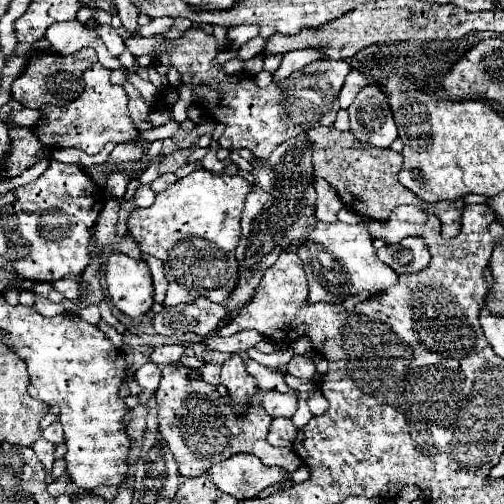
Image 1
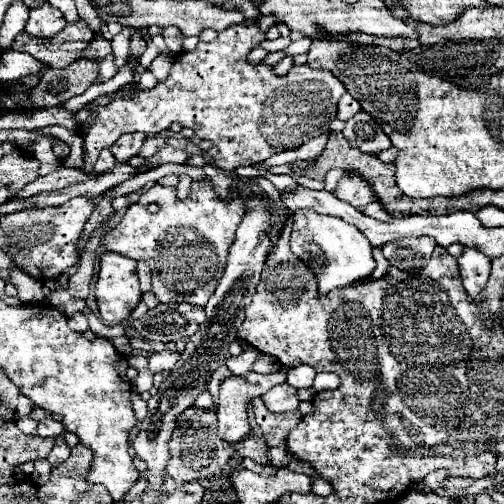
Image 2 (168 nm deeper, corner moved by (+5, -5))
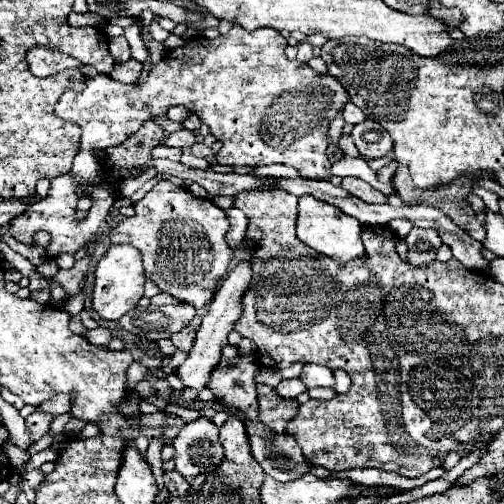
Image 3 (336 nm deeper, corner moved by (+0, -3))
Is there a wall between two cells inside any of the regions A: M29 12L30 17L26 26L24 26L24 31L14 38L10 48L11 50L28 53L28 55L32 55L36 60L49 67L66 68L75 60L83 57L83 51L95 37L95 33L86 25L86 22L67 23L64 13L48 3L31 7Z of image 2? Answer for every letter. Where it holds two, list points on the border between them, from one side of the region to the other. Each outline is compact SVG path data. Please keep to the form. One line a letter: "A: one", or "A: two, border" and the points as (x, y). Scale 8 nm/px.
A: two, border (67, 23), (52, 37), (34, 37), (22, 31)

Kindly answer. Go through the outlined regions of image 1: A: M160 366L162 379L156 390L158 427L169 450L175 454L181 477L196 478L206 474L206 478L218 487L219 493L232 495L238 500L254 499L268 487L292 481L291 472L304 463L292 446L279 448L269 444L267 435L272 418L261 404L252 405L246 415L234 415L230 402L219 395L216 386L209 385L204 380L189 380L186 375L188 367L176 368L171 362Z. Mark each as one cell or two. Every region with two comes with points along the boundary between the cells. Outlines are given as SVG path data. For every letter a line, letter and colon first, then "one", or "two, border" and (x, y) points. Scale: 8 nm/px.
A: two, border (290, 472), (278, 465), (265, 464), (254, 454), (237, 453), (215, 463), (205, 473)

